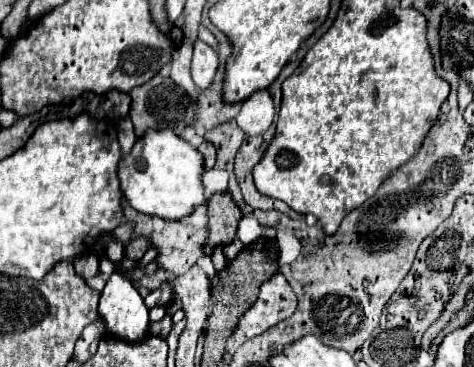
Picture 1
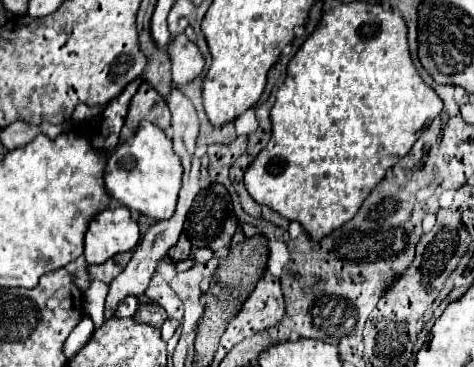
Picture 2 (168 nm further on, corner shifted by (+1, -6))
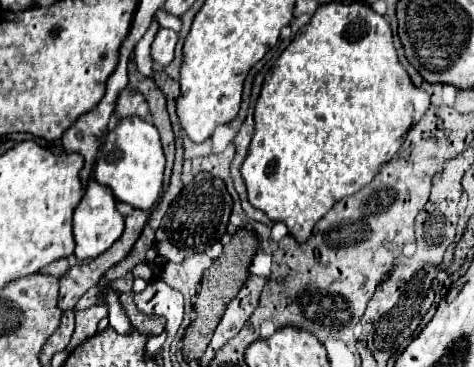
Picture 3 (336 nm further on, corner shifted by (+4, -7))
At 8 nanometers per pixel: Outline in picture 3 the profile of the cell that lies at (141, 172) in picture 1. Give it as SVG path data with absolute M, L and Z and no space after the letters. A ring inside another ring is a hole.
M128 116L106 134L106 140L96 158L94 178L98 184L108 186L114 192L116 200L128 202L130 206L140 210L150 210L160 196L164 162L166 160L162 152L160 134L154 128L154 124L138 116Z

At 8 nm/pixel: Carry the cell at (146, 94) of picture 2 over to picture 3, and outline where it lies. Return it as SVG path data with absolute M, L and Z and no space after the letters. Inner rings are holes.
M126 86L118 100L116 100L116 108L114 108L114 114L118 120L126 118L126 116L140 116L140 118L146 118L148 116L148 104L144 100L144 96L134 90L132 86Z

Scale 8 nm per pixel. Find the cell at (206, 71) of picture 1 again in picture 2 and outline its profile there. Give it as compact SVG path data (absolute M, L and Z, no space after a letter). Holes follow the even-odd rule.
M179 35L169 45L169 55L173 61L173 83L175 85L187 85L193 79L197 79L203 73L205 57L201 55L199 47L191 43L185 35Z

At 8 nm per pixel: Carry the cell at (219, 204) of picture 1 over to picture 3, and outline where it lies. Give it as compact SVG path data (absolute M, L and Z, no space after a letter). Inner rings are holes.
M196 174L192 184L184 186L180 194L170 202L170 208L162 220L162 230L166 238L184 252L204 252L214 242L220 242L226 232L228 218L232 212L232 196L226 190L224 180L214 176Z

